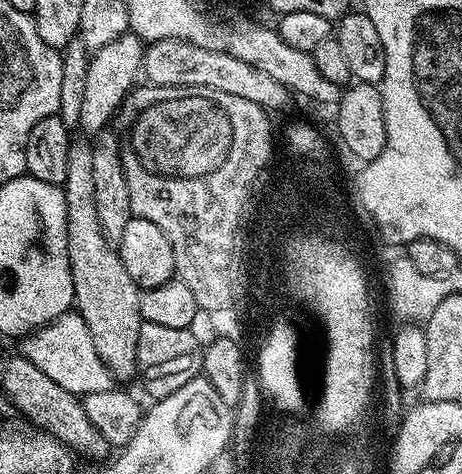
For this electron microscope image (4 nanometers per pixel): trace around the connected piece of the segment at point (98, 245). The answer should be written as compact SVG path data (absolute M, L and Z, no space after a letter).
M70 140L67 151L67 179L63 186L67 203L67 255L73 280L73 304L75 311L83 315L87 323L87 331L91 331L91 343L95 343L95 351L99 359L111 371L114 382L125 383L138 376L137 352L139 351L139 327L141 312L139 299L142 290L127 275L127 267L123 267L123 259L115 248L114 242L105 238L103 227L99 223L99 211L95 211L95 167L91 167L93 145L90 142Z

